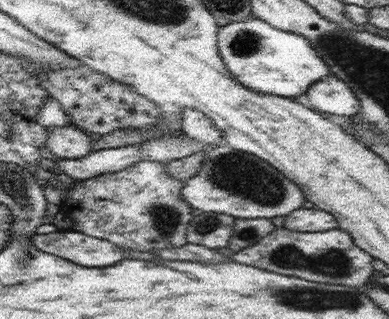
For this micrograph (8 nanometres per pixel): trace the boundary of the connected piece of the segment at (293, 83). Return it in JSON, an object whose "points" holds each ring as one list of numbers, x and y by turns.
{"points":[[259,18,232,22,220,27,217,40,220,58,226,68,244,85,256,92,295,98,308,87,331,74,331,70,302,35,278,30]]}

